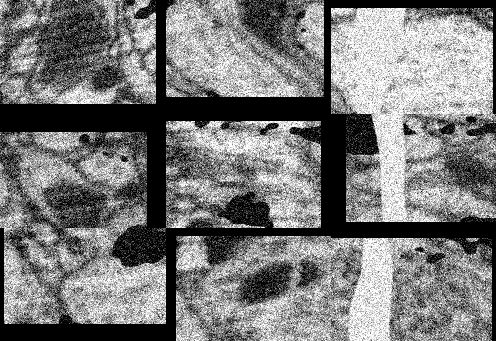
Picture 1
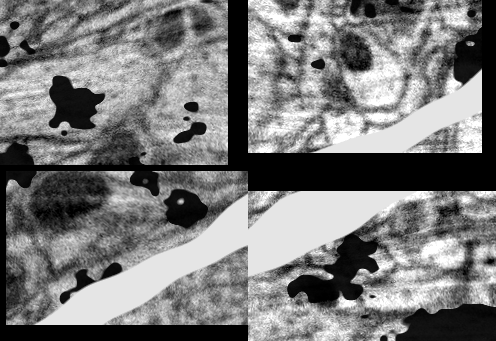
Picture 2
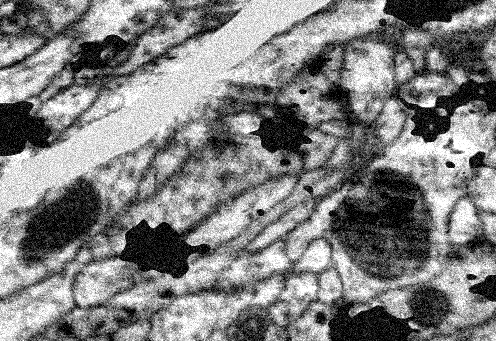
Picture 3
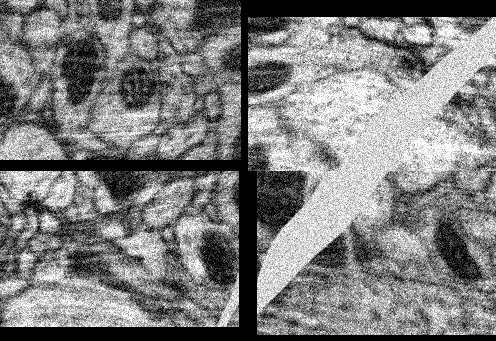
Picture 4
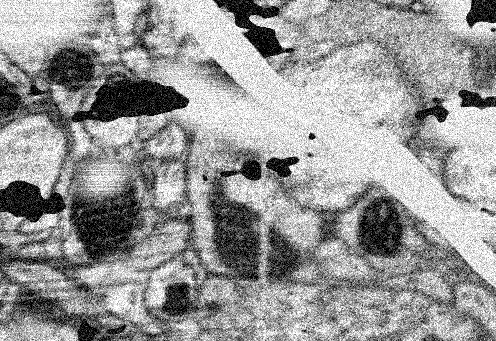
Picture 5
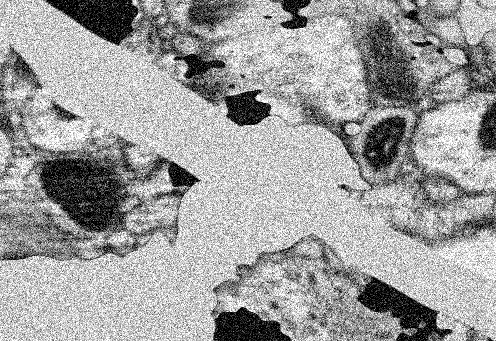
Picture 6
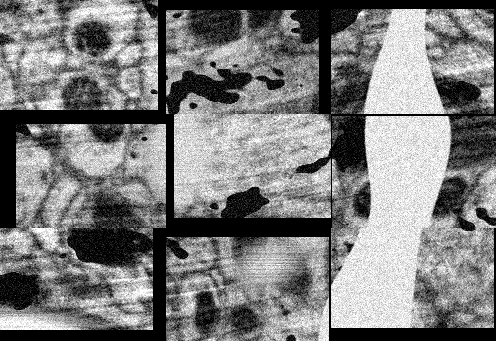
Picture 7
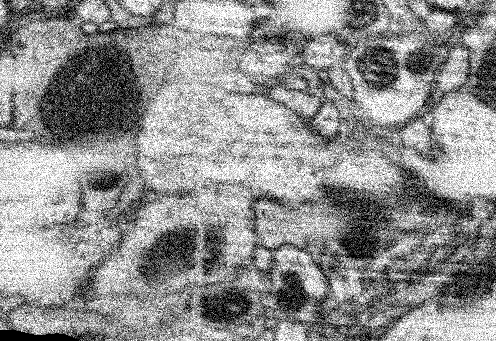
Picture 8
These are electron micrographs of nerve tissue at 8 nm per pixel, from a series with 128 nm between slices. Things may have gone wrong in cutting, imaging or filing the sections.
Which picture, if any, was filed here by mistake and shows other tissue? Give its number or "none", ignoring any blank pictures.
3

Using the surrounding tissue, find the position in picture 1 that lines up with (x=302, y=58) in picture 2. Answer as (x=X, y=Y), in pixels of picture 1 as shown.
(x=145, y=67)

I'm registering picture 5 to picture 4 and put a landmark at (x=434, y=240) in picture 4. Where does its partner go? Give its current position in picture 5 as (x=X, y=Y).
(x=365, y=244)

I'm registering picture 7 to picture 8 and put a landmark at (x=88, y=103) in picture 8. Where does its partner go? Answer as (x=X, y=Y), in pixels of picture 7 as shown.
(x=459, y=120)

